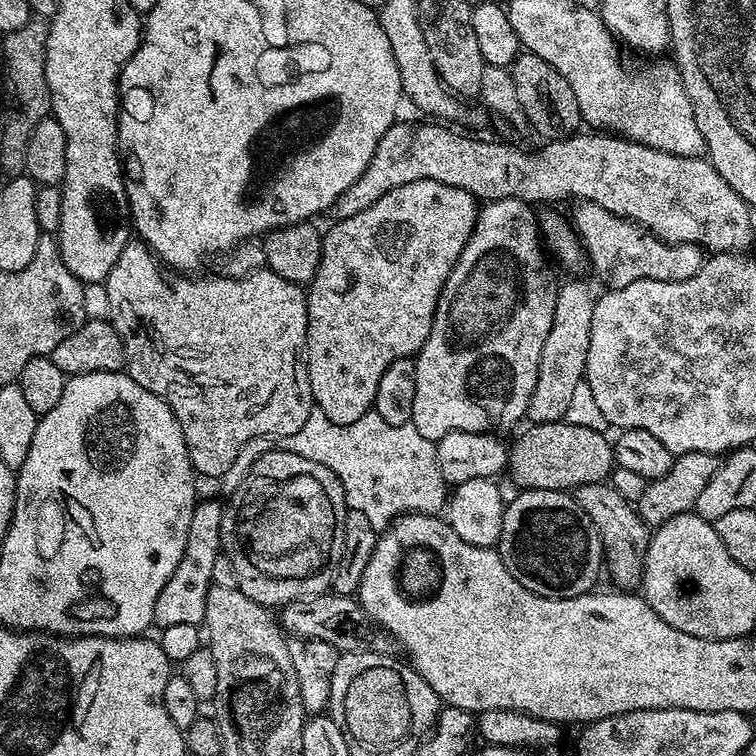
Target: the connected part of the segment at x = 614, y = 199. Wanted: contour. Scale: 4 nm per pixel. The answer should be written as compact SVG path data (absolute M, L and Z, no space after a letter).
M397 122L389 126L358 182L332 205L330 212L336 220L366 210L382 194L406 186L406 182L433 180L458 186L480 202L514 198L536 206L539 200L576 196L577 201L589 200L635 220L668 244L698 244L712 254L746 250L752 242L753 213L747 202L704 156L666 154L600 130L584 130L565 140L545 143L540 156L531 156L512 144L471 140L460 132L451 132L451 127L443 123L424 123L428 124Z

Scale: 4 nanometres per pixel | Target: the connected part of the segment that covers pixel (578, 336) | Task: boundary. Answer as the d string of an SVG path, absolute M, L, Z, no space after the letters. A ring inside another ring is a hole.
M572 280L569 284L561 283L557 287L554 322L542 346L542 358L538 362L538 382L534 386L534 394L530 394L526 413L531 423L545 424L567 417L575 388L585 383L586 350L590 350L590 322L595 305L594 292L580 280Z

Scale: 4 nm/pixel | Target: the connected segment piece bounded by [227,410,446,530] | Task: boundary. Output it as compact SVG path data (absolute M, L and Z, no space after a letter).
M319 410L306 418L306 426L293 436L259 436L250 438L238 458L230 462L227 475L233 481L246 478L250 466L264 452L293 452L326 466L340 480L344 487L344 502L349 508L366 514L370 526L383 530L396 519L410 512L440 514L446 508L446 485L442 470L438 470L438 454L433 441L422 438L412 424L390 426L382 422L375 410L369 410L358 422L335 424Z

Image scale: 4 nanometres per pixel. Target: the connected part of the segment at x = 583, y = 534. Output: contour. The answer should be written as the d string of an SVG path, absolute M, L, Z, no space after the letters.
M525 488L515 493L517 496L510 499L504 505L504 517L502 518L501 534L498 541L498 551L506 570L514 574L526 590L538 594L542 598L578 598L593 591L596 575L602 572L602 549L600 536L596 527L590 522L590 518L576 501L575 495L567 491L538 490L537 488Z

